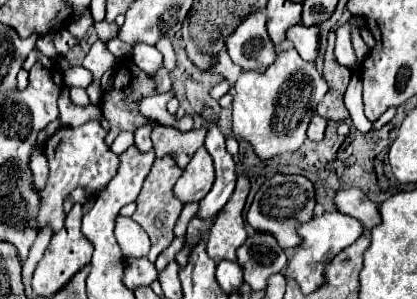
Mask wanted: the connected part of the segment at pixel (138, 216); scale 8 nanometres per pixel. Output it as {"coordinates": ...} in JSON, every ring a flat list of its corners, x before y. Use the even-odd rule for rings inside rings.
{"coordinates":[[165,156,163,160,155,160,155,164,153,164,149,176,145,178,143,190,141,190,139,198,137,198,137,210,135,210,135,214,133,214,131,218,133,218,133,220,149,234,149,238,151,238,151,250,149,250,149,254,147,254,147,258,149,258,151,262,155,262,157,256,159,256,165,248,169,248,169,244,171,244,173,238,175,238,175,236,173,236,173,228,175,228,175,224,177,224,177,216,181,214,183,202,175,198,175,194,173,194,173,184,175,184,177,178,181,176,181,172,183,172,183,170,177,168,177,164,173,162,173,158,169,158,169,156]]}

